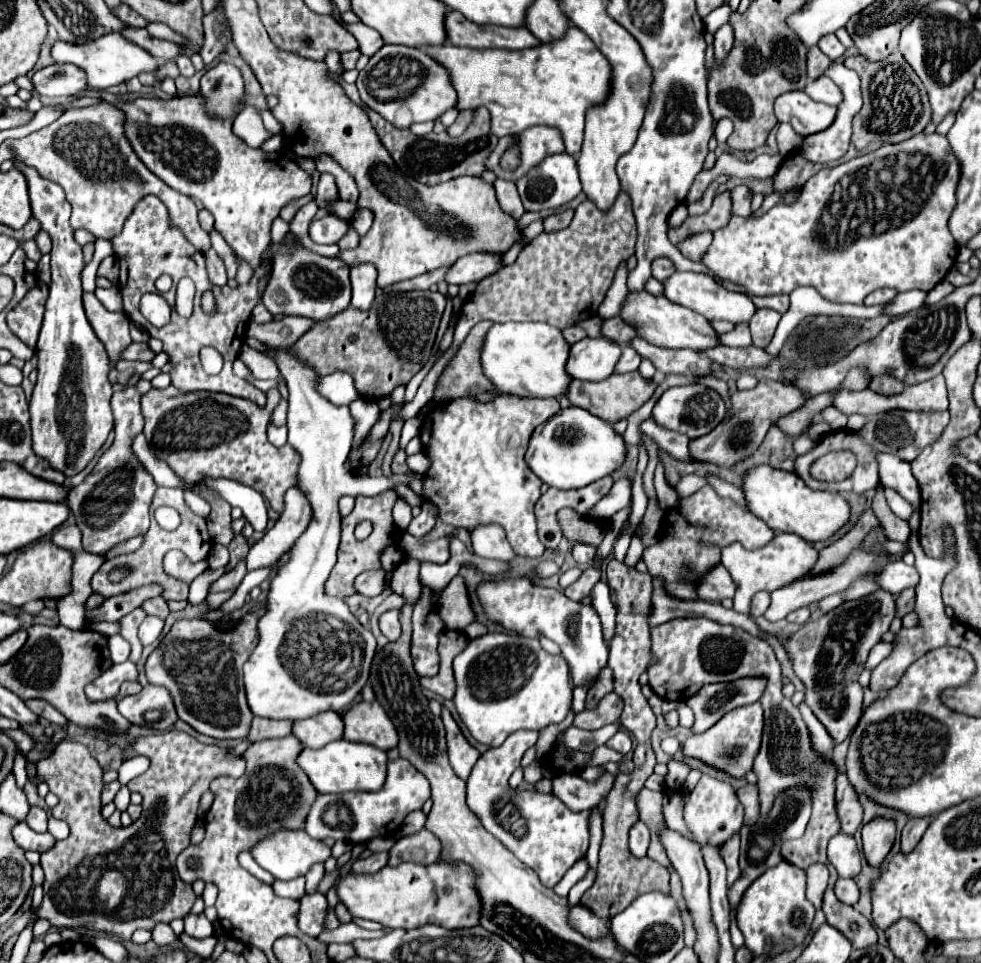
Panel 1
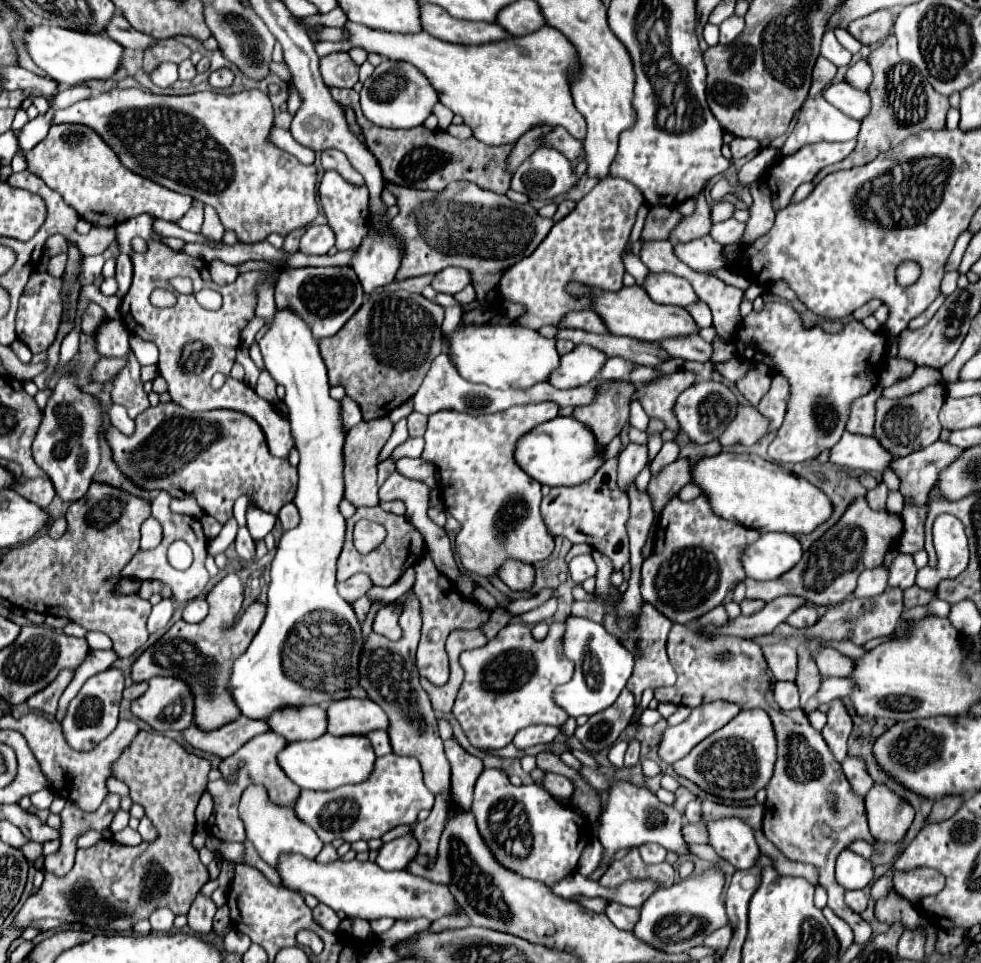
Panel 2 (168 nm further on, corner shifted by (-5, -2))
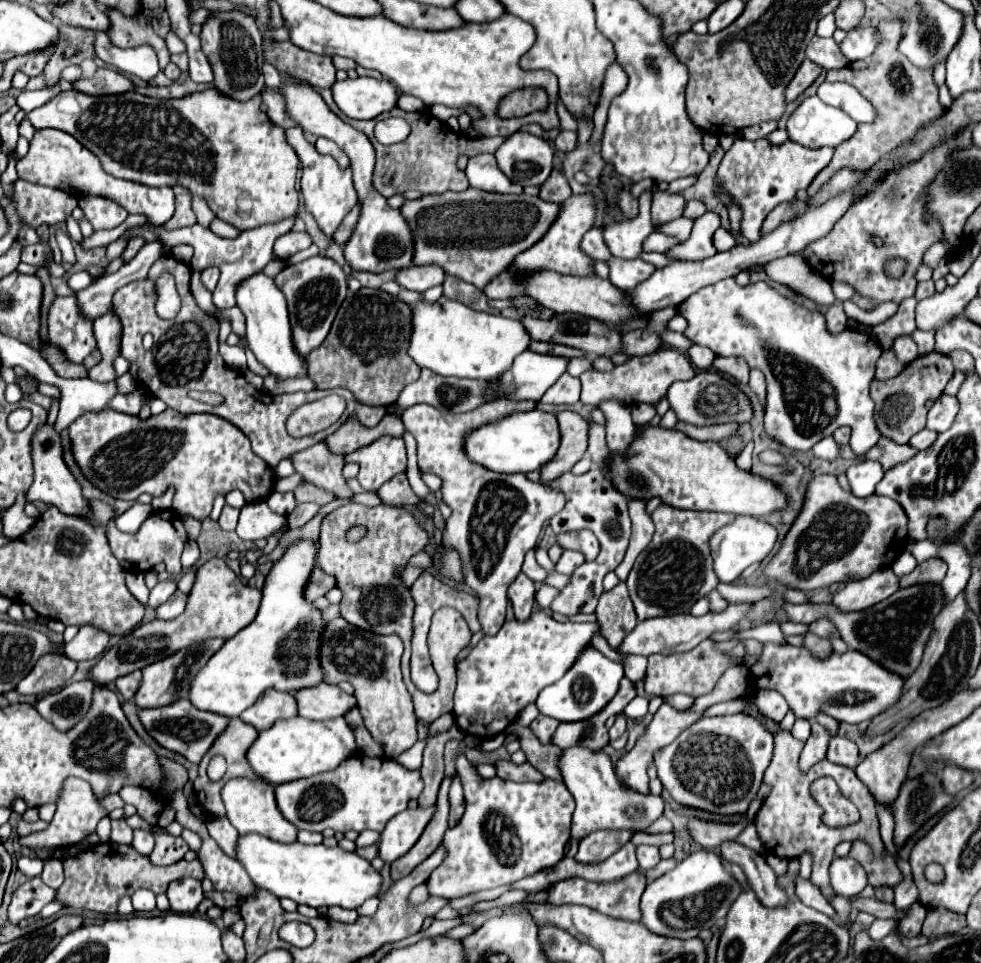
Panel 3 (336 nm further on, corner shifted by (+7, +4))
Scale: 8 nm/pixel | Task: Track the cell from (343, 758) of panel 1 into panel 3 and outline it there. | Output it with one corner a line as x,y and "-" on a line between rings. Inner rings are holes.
302,717
276,721
270,729
262,731
252,749
248,749
252,769
274,785
332,771
352,755
356,755
354,733
342,717
330,721
308,721

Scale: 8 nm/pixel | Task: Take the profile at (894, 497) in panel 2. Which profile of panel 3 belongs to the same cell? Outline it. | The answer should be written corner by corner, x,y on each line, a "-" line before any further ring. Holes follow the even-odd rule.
860,461
848,469
848,481
856,497
870,497
882,477
884,471
876,461

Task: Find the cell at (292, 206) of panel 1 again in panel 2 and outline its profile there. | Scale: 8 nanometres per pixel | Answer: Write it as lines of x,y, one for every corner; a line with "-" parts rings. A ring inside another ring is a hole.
296,229
296,231
292,231
292,233
288,233
286,237
284,237
284,245
282,245
282,251
284,253
296,253
298,251
298,243
300,243
300,237
302,237
302,233
304,233
304,229

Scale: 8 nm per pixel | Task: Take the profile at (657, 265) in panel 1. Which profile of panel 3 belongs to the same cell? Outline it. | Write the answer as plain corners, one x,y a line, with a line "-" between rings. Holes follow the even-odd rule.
652,191
640,195
640,215
632,221
620,221
614,225
604,225
604,241
612,249
614,257
620,259
638,259
642,255
642,245
646,237
654,231
650,219
650,201

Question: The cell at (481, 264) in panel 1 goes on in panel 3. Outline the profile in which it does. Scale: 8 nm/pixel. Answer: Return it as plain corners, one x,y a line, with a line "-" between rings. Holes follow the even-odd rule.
422,265
422,267
406,267
402,269
398,275
396,275
396,281
404,287
404,289
410,289
410,291
418,291
418,293
424,293
426,289
430,287
436,287
436,285
442,285
446,279
446,273
444,269
440,269
438,265

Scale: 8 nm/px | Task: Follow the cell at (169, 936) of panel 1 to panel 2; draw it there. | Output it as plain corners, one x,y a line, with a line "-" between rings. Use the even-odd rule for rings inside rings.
160,907
150,915
150,925
154,931
170,931
172,923
174,923
174,913
168,911
166,907

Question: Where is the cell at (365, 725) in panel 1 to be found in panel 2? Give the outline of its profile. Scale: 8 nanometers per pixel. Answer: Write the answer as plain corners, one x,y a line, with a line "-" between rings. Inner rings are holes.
346,697
334,701
326,709
330,735
366,735
374,729
388,729
386,713
370,699

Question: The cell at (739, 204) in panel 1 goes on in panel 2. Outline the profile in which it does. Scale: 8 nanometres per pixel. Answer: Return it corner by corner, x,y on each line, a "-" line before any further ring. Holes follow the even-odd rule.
720,201
720,203
714,203
712,205
712,221
718,223
718,221
726,221
730,219
734,213
734,205
732,203
726,203
726,201

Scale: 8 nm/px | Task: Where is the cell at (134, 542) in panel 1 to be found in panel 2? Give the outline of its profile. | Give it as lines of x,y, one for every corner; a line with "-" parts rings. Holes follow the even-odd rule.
148,517
142,523
142,541
140,541
140,549
154,549
158,547
158,543
162,541
162,527
154,517

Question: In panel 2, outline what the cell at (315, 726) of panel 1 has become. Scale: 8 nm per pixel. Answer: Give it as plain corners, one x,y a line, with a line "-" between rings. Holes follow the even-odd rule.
320,705
282,707
268,715
266,723
286,741
308,741
326,733
326,711

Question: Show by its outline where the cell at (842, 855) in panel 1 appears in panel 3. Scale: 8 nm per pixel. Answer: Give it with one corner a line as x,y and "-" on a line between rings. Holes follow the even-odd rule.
834,857
830,865
830,883
836,895
846,899
858,895
868,885
862,865
850,857

